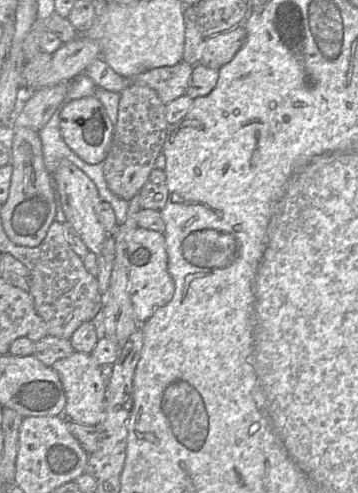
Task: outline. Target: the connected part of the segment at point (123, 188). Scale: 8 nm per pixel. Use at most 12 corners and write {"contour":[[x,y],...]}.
{"contour":[[128,84],[103,160],[113,194],[140,192],[168,126],[153,89]]}

